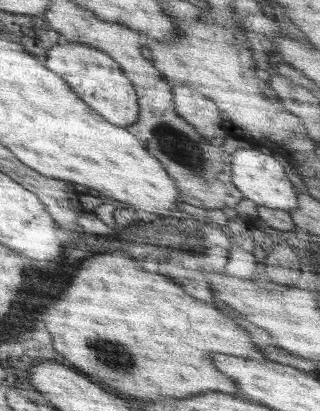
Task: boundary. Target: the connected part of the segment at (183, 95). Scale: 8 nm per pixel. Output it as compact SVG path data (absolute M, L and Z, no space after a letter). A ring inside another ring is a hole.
M172 86L175 114L189 122L200 134L209 139L225 137L227 133L221 129L219 109L212 99L193 91L191 87Z

